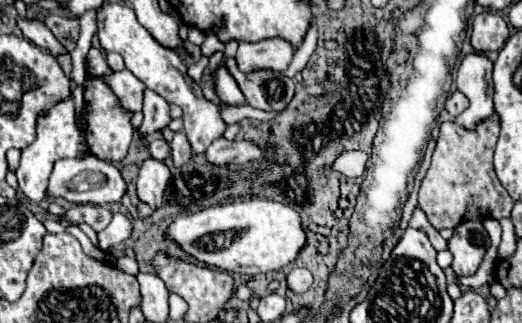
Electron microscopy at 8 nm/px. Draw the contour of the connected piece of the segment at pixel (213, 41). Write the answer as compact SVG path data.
M212 28L208 34L206 34L206 40L204 40L204 44L200 46L202 48L202 54L206 54L206 56L210 56L212 52L216 52L216 50L224 50L224 42L218 38L218 30L216 28Z

